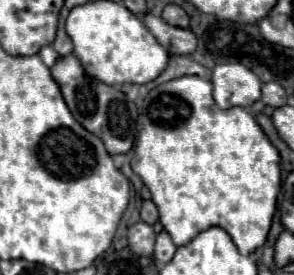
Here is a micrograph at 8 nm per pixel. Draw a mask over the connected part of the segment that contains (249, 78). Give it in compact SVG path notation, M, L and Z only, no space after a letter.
M222 63L212 71L214 101L220 109L248 107L260 99L260 79L240 63Z

